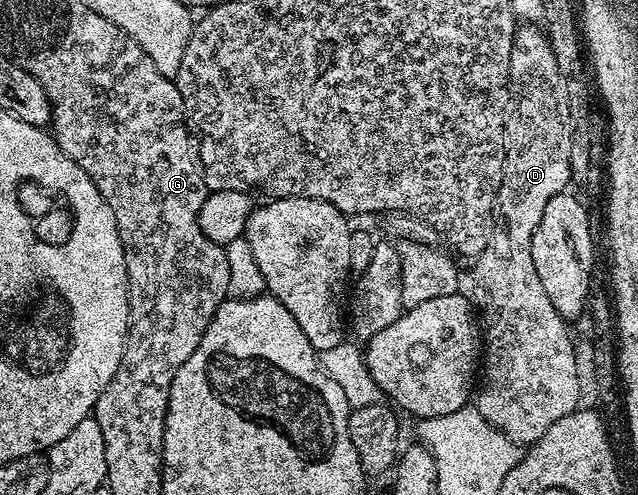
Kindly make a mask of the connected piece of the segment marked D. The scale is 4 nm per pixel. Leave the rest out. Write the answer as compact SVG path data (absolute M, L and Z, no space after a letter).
M518 26L517 34L513 36L513 52L511 53L511 65L509 66L509 90L511 92L511 103L515 108L515 119L517 115L517 128L514 131L512 128L511 134L507 139L505 149L505 178L500 189L497 191L497 202L493 212L493 233L489 237L487 249L483 249L483 253L472 260L473 291L471 290L471 299L475 304L476 310L479 312L479 323L483 328L483 362L479 367L479 386L475 391L475 406L478 413L489 422L490 427L495 427L498 431L502 431L508 439L518 445L532 445L536 443L538 439L543 437L543 433L547 433L547 429L551 429L551 425L555 425L555 421L559 421L559 417L567 417L572 411L578 410L579 404L583 399L583 396L578 392L574 340L571 336L569 337L569 331L565 328L568 327L566 320L561 318L560 313L555 309L555 305L551 305L551 297L547 297L547 293L543 289L543 284L539 281L539 273L535 271L535 261L532 257L531 243L533 241L533 234L537 232L537 227L541 223L543 209L547 209L547 203L556 195L562 194L568 188L565 186L571 183L571 176L573 174L571 149L572 139L575 134L575 127L573 127L575 125L574 111L568 101L571 87L570 84L565 84L565 79L561 76L561 67L557 64L558 52L550 42L550 36L544 30L541 30L542 32L536 31L533 27L536 26Z

